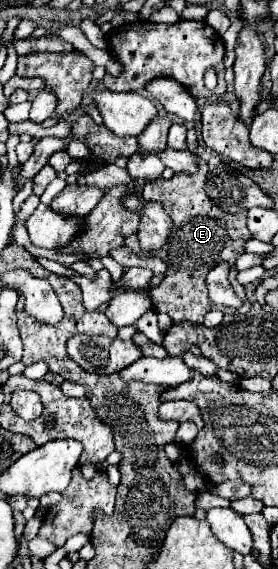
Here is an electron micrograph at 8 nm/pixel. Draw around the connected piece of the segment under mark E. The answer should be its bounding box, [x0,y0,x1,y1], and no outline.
[142,158,252,324]

